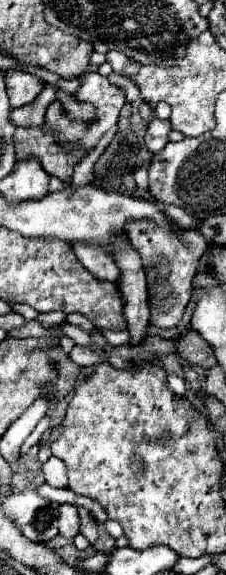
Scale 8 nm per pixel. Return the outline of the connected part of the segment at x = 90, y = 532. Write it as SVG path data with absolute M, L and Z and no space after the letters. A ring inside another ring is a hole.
M79 507L79 519L81 519L81 533L89 539L89 543L97 541L97 523L91 517L91 513L85 507Z

